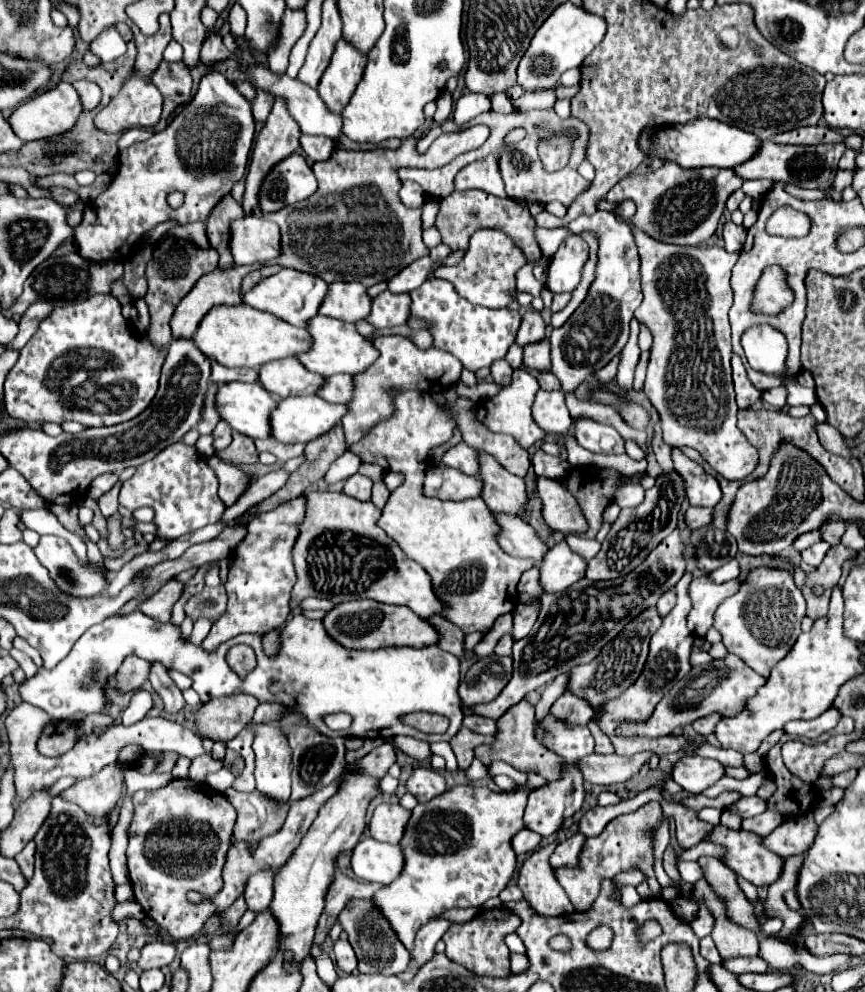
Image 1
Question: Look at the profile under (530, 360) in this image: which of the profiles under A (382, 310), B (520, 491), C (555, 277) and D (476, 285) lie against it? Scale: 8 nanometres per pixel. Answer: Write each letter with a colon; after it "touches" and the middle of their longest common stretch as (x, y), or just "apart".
A: apart
B: apart
C: apart
D: apart

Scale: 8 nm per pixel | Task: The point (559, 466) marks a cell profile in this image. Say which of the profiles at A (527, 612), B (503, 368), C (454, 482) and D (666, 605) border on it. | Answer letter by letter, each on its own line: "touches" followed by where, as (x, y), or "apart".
A: apart
B: apart
C: apart
D: apart

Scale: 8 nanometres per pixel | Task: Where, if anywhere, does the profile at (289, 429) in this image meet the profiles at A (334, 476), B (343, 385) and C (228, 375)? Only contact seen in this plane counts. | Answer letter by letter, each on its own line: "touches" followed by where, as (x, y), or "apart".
A: apart
B: touches (328, 401)
C: apart

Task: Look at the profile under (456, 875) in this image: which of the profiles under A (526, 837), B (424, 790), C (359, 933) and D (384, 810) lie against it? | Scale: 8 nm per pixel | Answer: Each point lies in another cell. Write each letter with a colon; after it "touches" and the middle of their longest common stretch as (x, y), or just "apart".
A: touches (512, 839)
B: touches (432, 798)
C: touches (390, 924)
D: touches (406, 826)

